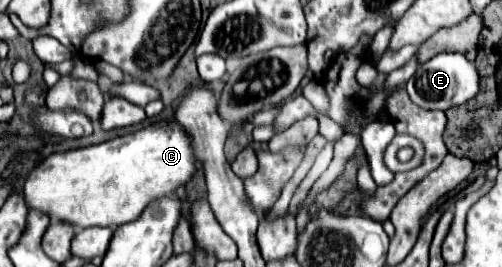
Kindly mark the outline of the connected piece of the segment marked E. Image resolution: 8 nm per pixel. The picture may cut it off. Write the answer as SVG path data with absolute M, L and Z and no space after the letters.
M440 53L416 69L406 83L406 91L418 107L446 111L468 103L468 99L474 99L480 93L480 71L460 53Z

